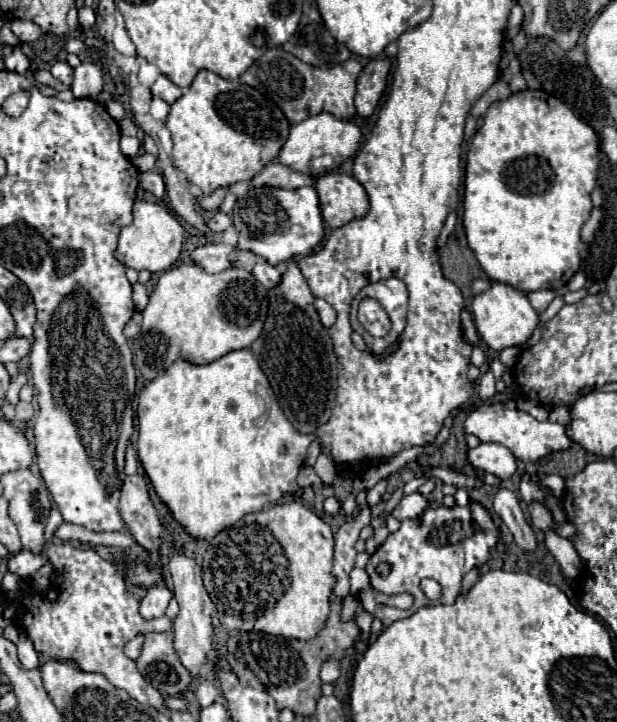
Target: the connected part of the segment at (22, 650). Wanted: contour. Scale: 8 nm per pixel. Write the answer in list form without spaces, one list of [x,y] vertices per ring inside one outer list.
[[[18,642],[18,658],[20,658],[20,664],[24,668],[38,668],[40,666],[40,656],[34,648],[34,642]]]

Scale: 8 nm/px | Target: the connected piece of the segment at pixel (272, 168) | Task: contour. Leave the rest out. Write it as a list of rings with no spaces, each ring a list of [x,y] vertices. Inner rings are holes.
[[[270,162],[258,176],[254,176],[254,180],[250,180],[250,188],[258,188],[258,186],[272,186],[272,188],[300,188],[300,186],[312,186],[314,178],[292,172],[290,168],[278,164],[278,162]]]

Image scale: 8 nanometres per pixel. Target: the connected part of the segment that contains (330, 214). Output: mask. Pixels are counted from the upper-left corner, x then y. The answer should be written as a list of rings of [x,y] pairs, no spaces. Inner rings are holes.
[[[324,174],[314,184],[320,198],[322,220],[328,228],[340,228],[352,218],[362,218],[368,212],[368,196],[364,186],[348,174]]]

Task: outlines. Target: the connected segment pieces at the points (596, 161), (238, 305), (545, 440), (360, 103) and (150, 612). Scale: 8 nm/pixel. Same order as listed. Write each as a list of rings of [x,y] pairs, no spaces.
[[[524,90],[524,92],[516,92],[510,94],[506,100],[498,100],[494,102],[486,112],[484,112],[484,120],[480,124],[480,128],[476,130],[472,144],[468,148],[466,154],[466,178],[464,178],[464,230],[466,230],[466,238],[468,238],[468,246],[472,248],[472,252],[476,254],[482,270],[488,274],[490,280],[494,282],[504,282],[514,286],[516,290],[522,292],[532,292],[532,290],[558,290],[562,286],[568,284],[568,280],[578,272],[580,262],[586,256],[588,246],[580,240],[580,228],[582,224],[588,220],[590,210],[592,210],[592,202],[590,202],[590,192],[596,186],[596,174],[598,174],[598,166],[600,166],[600,140],[596,136],[596,132],[584,124],[580,118],[574,116],[574,112],[556,96],[544,92],[544,90]]]
[[[196,264],[170,268],[158,278],[142,312],[140,334],[132,340],[134,366],[146,380],[154,380],[174,360],[208,364],[226,352],[250,348],[262,332],[266,310],[266,288],[244,268],[228,268],[218,274],[206,274]]]
[[[488,404],[488,406],[480,406],[474,412],[470,412],[470,416],[464,422],[464,428],[468,434],[478,436],[482,442],[498,442],[504,444],[516,458],[520,458],[522,462],[536,462],[540,458],[544,458],[550,452],[560,452],[570,448],[570,438],[566,436],[566,428],[564,424],[558,422],[540,422],[536,418],[532,418],[528,412],[522,410],[510,410],[504,408],[504,404]]]
[[[380,56],[380,58],[372,58],[360,72],[356,84],[356,96],[354,96],[358,116],[368,118],[378,106],[378,100],[386,88],[388,70],[390,70],[390,60],[386,56]]]
[[[154,586],[146,592],[146,596],[140,600],[140,616],[144,620],[152,620],[166,614],[168,602],[172,598],[172,592],[166,586]]]

